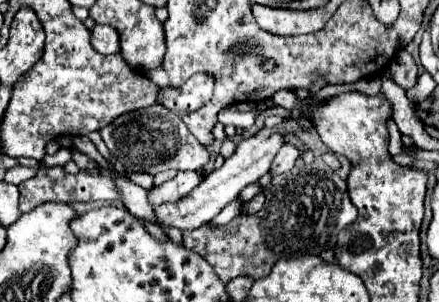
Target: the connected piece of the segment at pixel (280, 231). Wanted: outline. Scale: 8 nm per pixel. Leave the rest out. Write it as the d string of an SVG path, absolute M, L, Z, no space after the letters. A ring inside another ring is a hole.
M295 169L293 173L283 175L275 185L265 189L265 197L267 201L257 215L241 213L225 227L211 229L209 225L203 225L201 229L183 233L183 245L209 261L223 283L229 283L239 275L249 275L253 279L265 277L281 257L321 255L321 251L333 249L337 245L337 235L357 219L357 209L347 195L347 183L333 171L327 173L323 169Z

